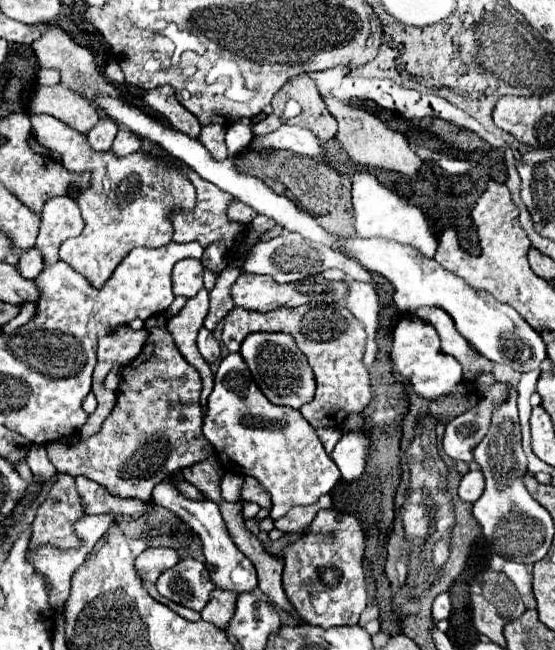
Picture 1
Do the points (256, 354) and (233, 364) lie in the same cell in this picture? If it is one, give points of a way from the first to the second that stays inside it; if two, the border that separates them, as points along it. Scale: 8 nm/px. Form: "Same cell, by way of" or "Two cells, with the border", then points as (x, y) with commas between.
Two cells, with the border (240, 352), (246, 365), (248, 365), (256, 385), (266, 396), (266, 399), (269, 399), (274, 405), (291, 408)

